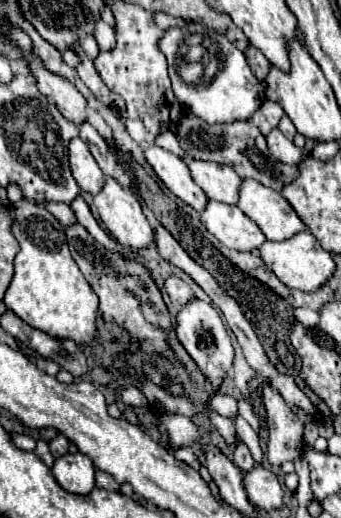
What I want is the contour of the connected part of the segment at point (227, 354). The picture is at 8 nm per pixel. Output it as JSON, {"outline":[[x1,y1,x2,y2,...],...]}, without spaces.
{"outline":[[195,298,195,300,187,302,177,312,175,332,177,332,179,342,185,346,185,350,195,360,195,364,201,368,201,372,209,378,209,382,221,384,229,366,231,366,231,362,233,362,233,346,231,346,231,338,227,334,227,328,221,322,219,312,211,304]]}

